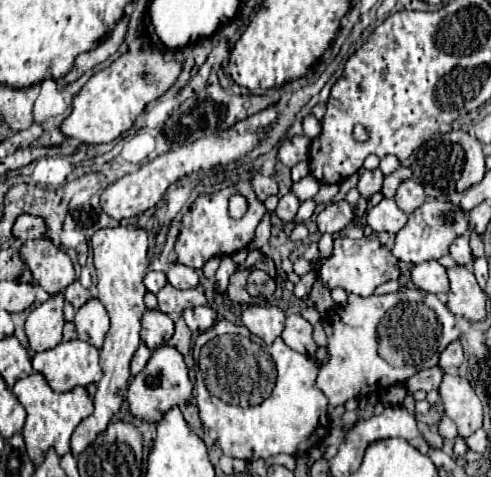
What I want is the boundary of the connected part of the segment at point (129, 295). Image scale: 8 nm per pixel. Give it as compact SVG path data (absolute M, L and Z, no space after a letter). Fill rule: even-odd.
M119 225L111 229L99 229L91 237L91 247L93 247L93 259L95 259L95 273L97 273L97 289L99 289L99 301L105 305L105 309L111 315L111 327L105 337L105 345L101 349L101 369L103 377L97 383L97 393L95 393L95 411L83 419L77 429L71 435L71 453L81 455L95 439L99 433L103 433L111 421L111 417L119 411L127 385L129 385L129 361L135 355L141 337L141 317L145 313L143 305L143 295L145 295L145 285L143 277L149 269L147 261L147 231L139 225Z

